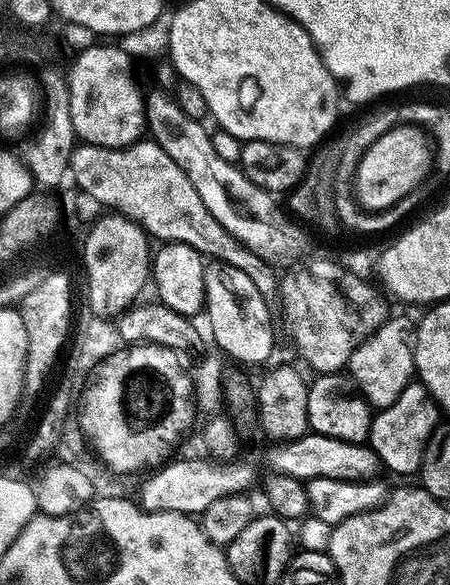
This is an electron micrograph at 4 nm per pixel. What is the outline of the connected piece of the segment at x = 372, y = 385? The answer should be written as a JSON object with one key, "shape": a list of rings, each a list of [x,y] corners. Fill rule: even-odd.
{"shape":[[[390,317],[375,333],[367,336],[367,340],[359,344],[359,348],[355,348],[347,373],[355,380],[355,384],[361,389],[361,395],[368,400],[370,407],[382,410],[395,404],[395,400],[399,400],[399,392],[403,392],[403,388],[407,388],[410,382],[414,381],[411,341],[414,330],[414,319]]]}

